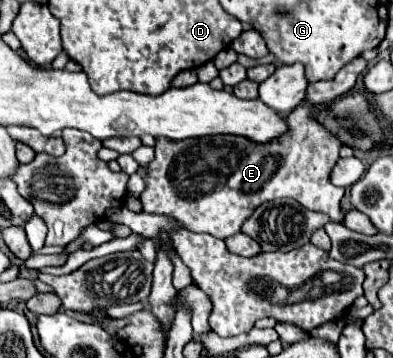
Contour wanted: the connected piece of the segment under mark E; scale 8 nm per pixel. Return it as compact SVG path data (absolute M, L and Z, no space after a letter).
M356 57L348 65L344 65L336 77L328 81L316 81L308 85L308 93L302 105L298 105L288 115L290 133L282 137L282 141L272 141L270 145L254 145L252 141L246 141L242 137L234 135L216 135L216 137L200 137L200 139L186 139L186 141L170 141L166 137L160 137L154 145L156 157L150 163L150 173L146 175L146 191L140 195L144 203L144 211L148 213L162 213L172 215L176 221L182 221L186 229L194 233L210 233L214 237L226 239L240 231L242 223L254 213L254 209L266 201L274 201L280 197L292 197L302 207L310 211L322 211L330 217L334 223L344 221L344 213L340 211L340 199L344 195L342 187L330 185L330 171L340 159L340 143L336 137L326 135L322 125L316 125L314 119L310 119L312 109L330 103L334 97L344 95L350 91L358 79L358 75L368 67L368 63L362 57Z

